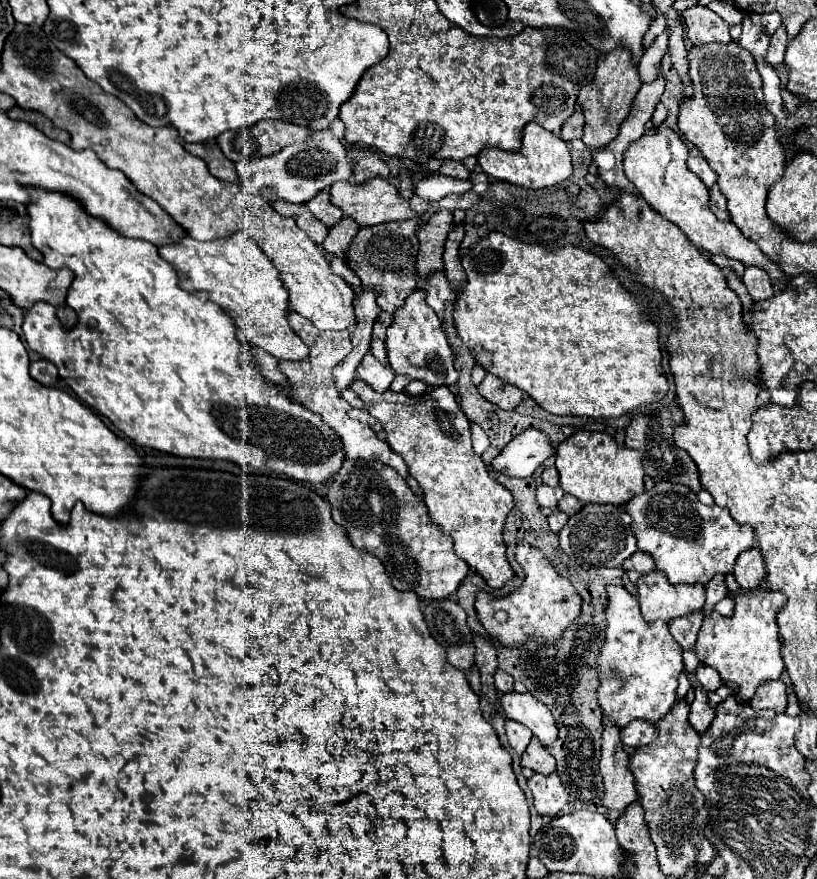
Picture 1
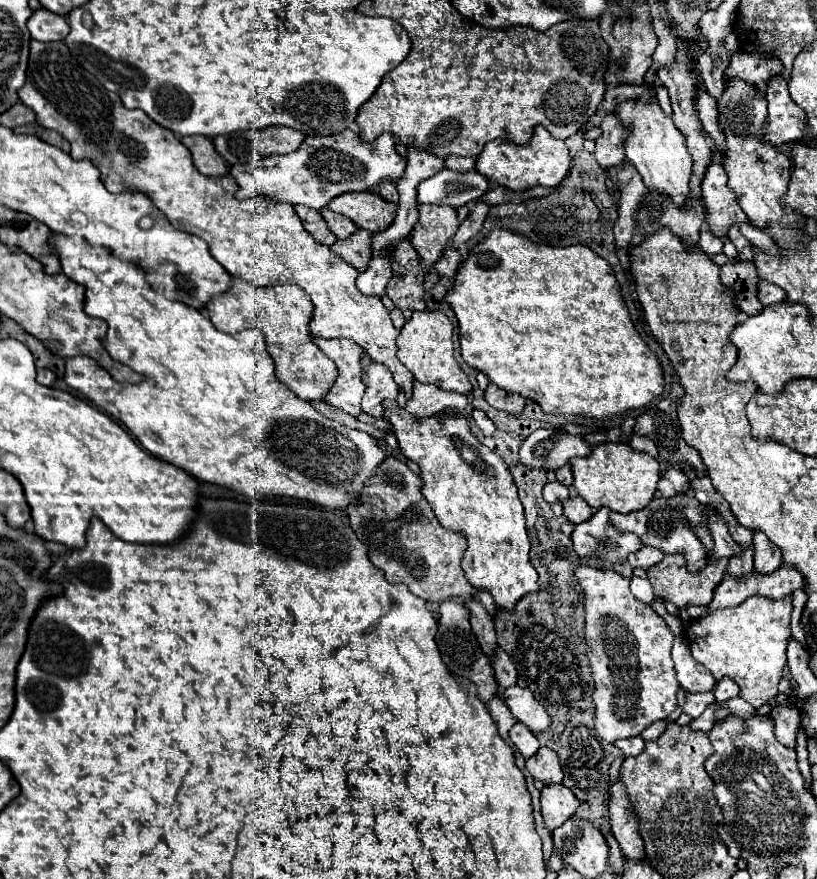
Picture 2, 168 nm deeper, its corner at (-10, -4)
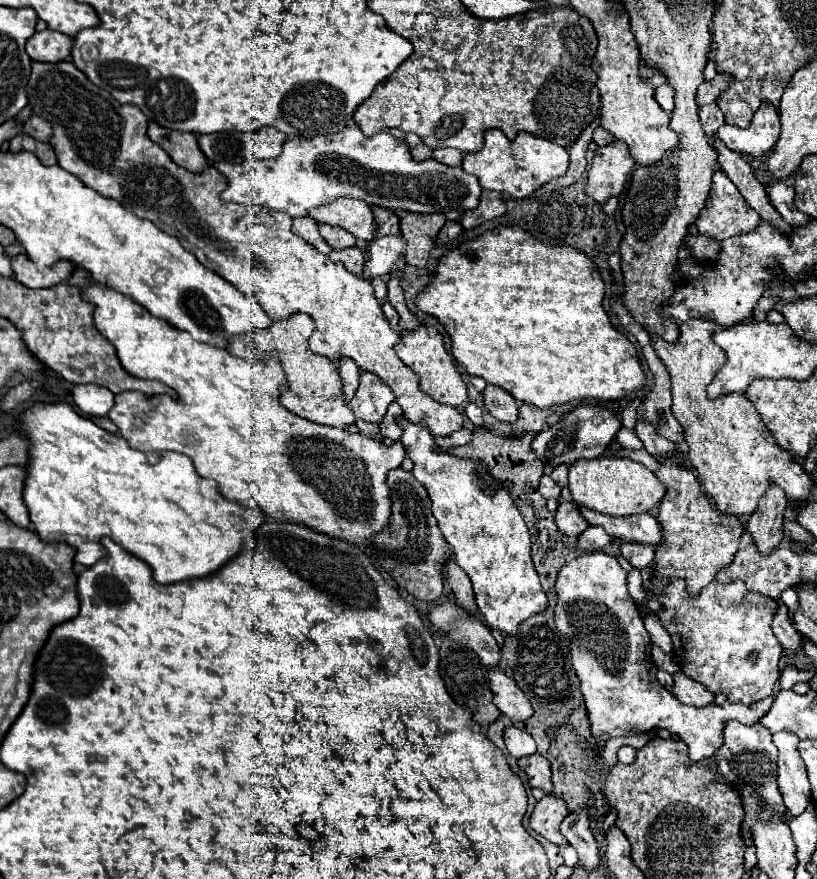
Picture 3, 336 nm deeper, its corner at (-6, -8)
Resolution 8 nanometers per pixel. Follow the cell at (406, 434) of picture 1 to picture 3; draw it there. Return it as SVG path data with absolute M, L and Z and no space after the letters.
M404 417L399 421L402 431L404 431L400 437L400 443L406 449L406 457L410 457L414 463L412 473L426 487L438 527L440 527L444 539L448 541L448 545L452 547L456 563L466 571L466 575L472 581L478 613L486 619L488 627L514 635L520 621L524 621L526 617L530 617L534 613L544 611L546 603L548 603L548 597L542 591L538 573L530 559L530 533L516 507L516 501L512 499L508 489L504 489L504 485L498 483L498 479L488 477L488 469L484 469L484 465L480 465L480 461L468 461L464 457L450 455L436 445L432 433L428 433L428 429L424 425L414 425Z

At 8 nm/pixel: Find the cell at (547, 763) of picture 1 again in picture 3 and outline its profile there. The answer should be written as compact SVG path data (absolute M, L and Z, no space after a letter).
M540 753L528 755L518 759L520 769L528 775L530 787L540 787L544 793L552 793L552 773L550 773L550 761L542 757Z

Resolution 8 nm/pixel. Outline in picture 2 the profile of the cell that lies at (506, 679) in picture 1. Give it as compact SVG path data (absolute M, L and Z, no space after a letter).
M500 647L496 649L496 653L492 657L492 669L494 669L494 677L502 689L516 685L516 677L518 677L516 667L514 667L512 659Z

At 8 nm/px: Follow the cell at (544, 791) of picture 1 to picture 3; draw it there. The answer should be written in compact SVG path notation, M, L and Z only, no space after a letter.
M544 795L544 799L540 799L530 815L530 827L542 835L546 841L556 843L556 845L566 845L568 841L562 837L560 833L560 823L562 819L568 815L568 805L566 801L562 801L556 795Z

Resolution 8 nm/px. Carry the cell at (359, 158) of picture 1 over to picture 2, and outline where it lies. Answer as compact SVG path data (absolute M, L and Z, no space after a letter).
M388 181L386 183L380 183L380 185L376 185L376 189L372 189L372 193L384 197L390 203L398 203L398 191L396 191L396 185L394 183L388 183Z

